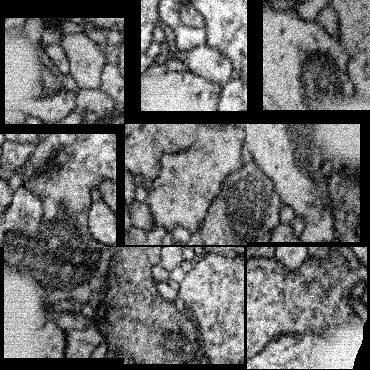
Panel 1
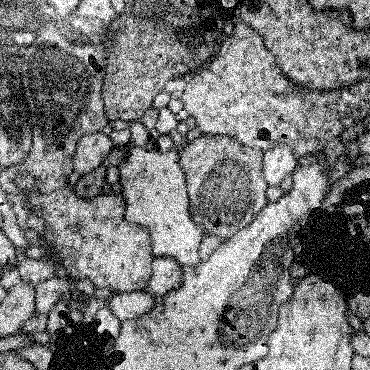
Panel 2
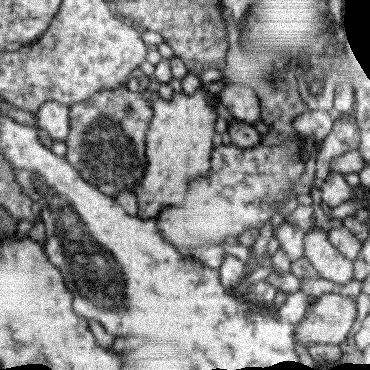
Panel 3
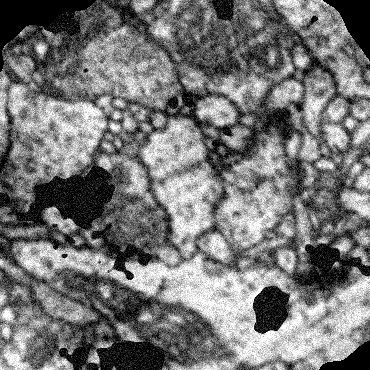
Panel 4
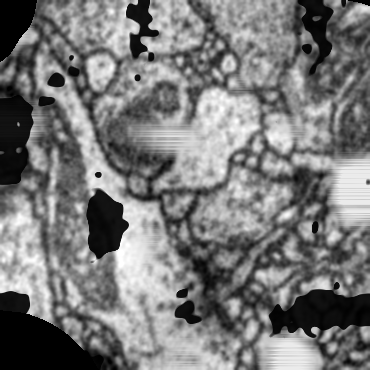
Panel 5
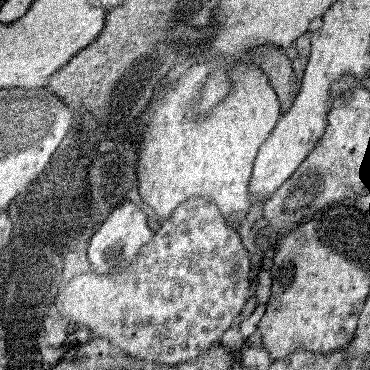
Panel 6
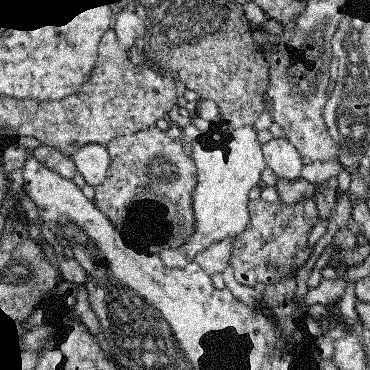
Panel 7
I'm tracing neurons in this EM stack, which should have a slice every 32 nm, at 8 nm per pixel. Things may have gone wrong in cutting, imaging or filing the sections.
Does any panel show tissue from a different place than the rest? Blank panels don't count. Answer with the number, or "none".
6

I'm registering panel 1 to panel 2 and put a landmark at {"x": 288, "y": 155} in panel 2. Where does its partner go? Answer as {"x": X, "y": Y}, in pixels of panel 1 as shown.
{"x": 297, "y": 262}

